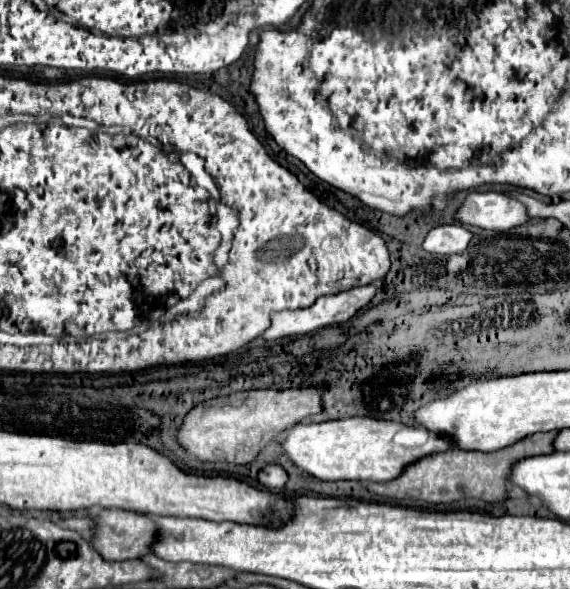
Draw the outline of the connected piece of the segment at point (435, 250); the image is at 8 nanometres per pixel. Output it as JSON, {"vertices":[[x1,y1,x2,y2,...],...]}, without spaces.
{"vertices":[[462,224,436,226,424,238,422,248,432,254,462,254,472,238,472,232]]}

